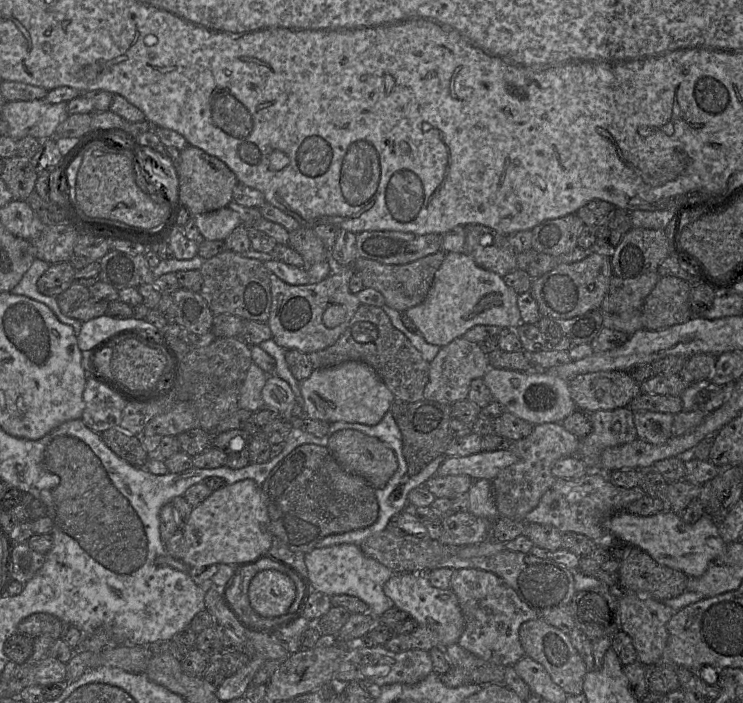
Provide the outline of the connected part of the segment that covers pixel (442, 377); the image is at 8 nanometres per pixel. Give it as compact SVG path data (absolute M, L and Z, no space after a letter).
M459 337L449 344L442 346L429 363L429 380L425 386L423 396L427 400L444 403L455 403L467 399L471 382L483 378L489 369L487 353L479 343Z

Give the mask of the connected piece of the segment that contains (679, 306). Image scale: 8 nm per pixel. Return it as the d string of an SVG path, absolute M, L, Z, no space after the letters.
M662 276L641 308L644 329L659 330L681 324L693 317L689 305L691 285L674 276Z

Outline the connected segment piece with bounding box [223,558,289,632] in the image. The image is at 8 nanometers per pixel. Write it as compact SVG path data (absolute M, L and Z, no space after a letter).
M268 558L240 565L236 568L230 587L223 597L237 618L248 629L270 632L274 628L288 624L289 618L288 616L265 618L251 607L248 597L250 582L257 573L265 570L277 570L286 575L289 572L286 567Z

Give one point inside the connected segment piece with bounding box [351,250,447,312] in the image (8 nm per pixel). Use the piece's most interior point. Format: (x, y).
(403, 286)

